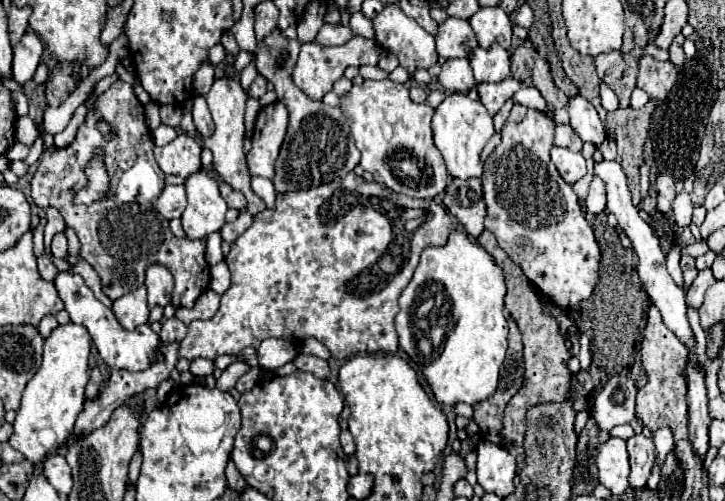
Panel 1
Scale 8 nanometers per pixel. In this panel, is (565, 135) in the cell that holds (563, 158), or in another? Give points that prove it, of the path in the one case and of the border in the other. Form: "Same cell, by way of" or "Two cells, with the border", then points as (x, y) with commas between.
Two cells, with the border (555, 146), (563, 147), (569, 149), (570, 151), (582, 152)

